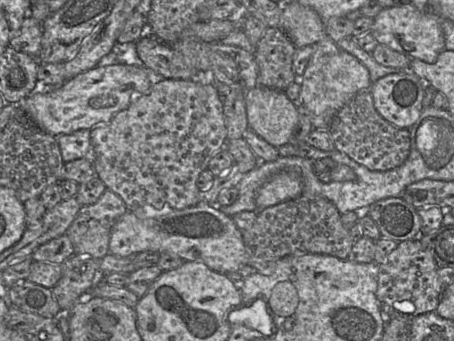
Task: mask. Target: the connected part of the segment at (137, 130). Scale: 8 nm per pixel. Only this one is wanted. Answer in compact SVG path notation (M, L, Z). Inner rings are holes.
M155 77L155 83L144 94L137 97L128 108L119 111L106 124L99 124L90 129L90 162L92 163L96 175L105 186L116 193L125 202L128 211L131 211L140 219L155 218L167 214L173 210L194 206L200 202L200 189L197 186L197 179L200 173L207 169L210 159L221 148L226 146L227 129L223 114L223 101L218 89L213 84L212 79L167 79Z

